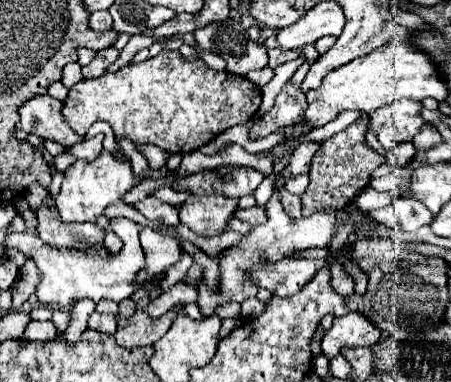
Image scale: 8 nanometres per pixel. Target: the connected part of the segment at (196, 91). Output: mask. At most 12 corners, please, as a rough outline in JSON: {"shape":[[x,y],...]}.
{"shape":[[161,51],[79,81],[61,113],[85,137],[185,155],[257,113],[261,89]]}

